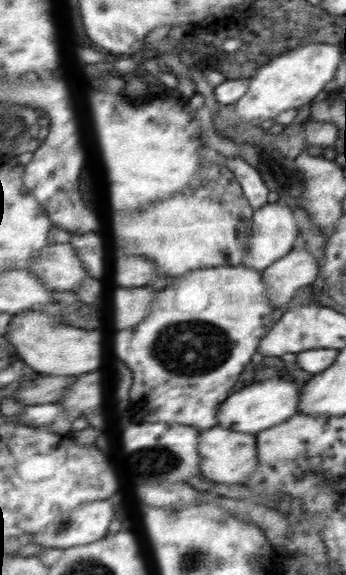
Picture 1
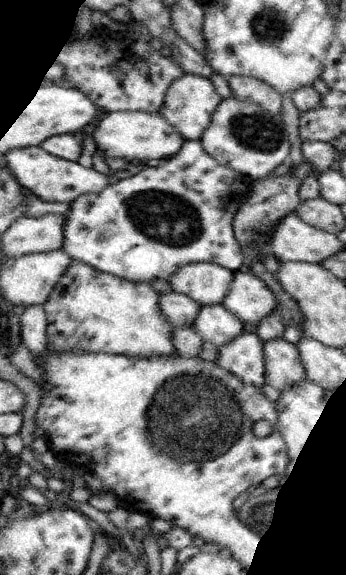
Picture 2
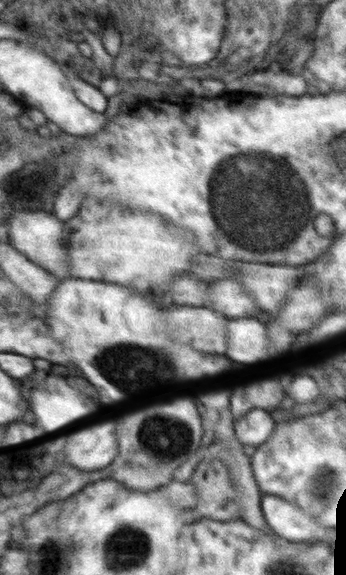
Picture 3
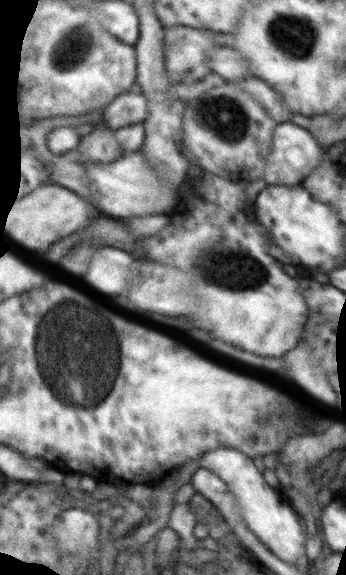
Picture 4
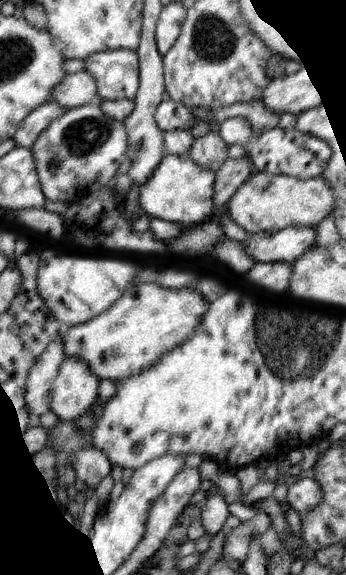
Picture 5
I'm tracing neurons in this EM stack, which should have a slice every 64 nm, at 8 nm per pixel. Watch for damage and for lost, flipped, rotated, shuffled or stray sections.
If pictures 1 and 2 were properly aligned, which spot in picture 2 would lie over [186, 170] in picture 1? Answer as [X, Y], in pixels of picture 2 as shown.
[89, 373]

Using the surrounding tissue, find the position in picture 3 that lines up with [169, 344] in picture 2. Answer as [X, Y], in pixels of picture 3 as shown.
[204, 255]

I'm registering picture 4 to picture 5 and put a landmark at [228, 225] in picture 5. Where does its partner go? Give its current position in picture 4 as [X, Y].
[88, 225]

